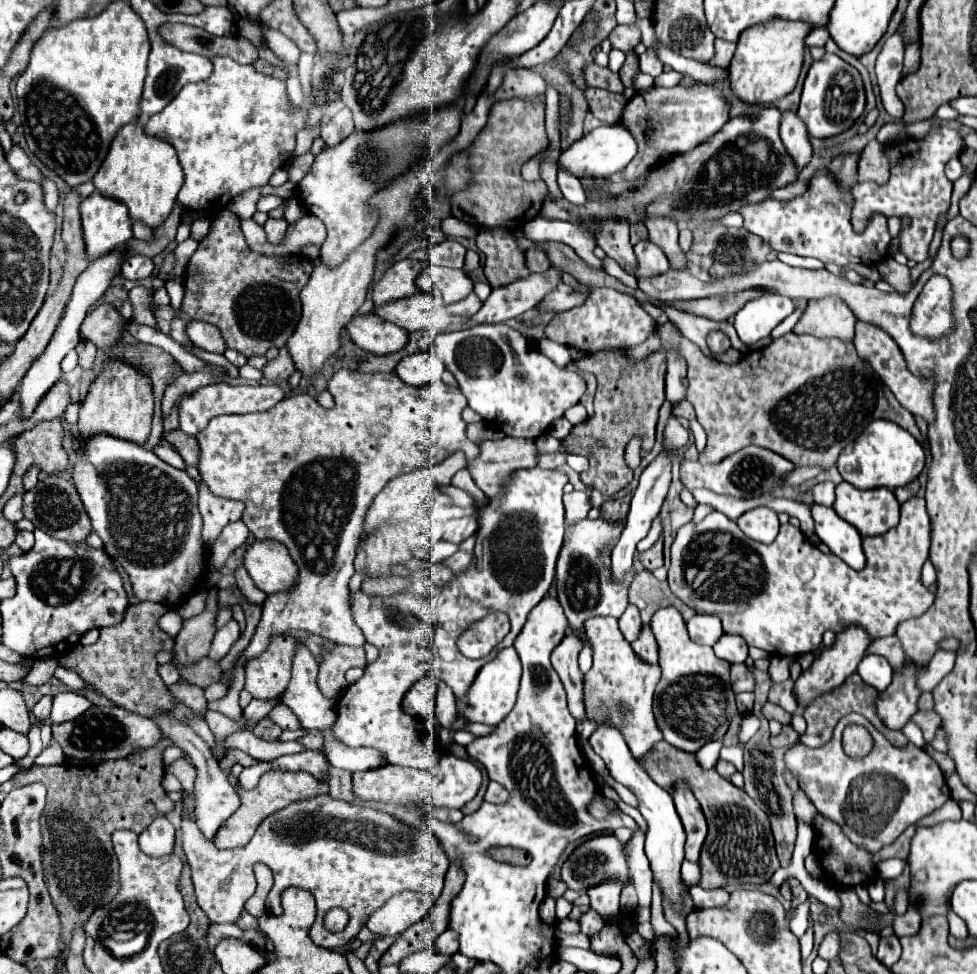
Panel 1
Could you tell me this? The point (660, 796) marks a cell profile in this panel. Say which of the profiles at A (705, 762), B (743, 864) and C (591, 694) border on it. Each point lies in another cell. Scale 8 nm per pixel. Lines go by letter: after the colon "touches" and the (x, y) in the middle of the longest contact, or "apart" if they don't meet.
A: apart
B: touches (651, 777)
C: touches (622, 737)

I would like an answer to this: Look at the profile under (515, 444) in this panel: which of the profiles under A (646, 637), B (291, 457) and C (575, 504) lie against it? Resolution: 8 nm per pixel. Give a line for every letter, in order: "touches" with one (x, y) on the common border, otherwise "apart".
A: apart
B: touches (477, 455)
C: apart

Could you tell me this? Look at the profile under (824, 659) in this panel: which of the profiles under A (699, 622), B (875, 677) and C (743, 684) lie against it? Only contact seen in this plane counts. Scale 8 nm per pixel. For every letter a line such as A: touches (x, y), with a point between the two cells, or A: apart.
A: apart
B: touches (858, 663)
C: apart

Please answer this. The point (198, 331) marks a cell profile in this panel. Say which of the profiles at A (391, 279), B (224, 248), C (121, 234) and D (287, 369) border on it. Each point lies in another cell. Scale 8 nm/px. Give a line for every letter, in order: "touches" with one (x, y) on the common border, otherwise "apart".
A: apart
B: touches (216, 327)
C: apart
D: apart

